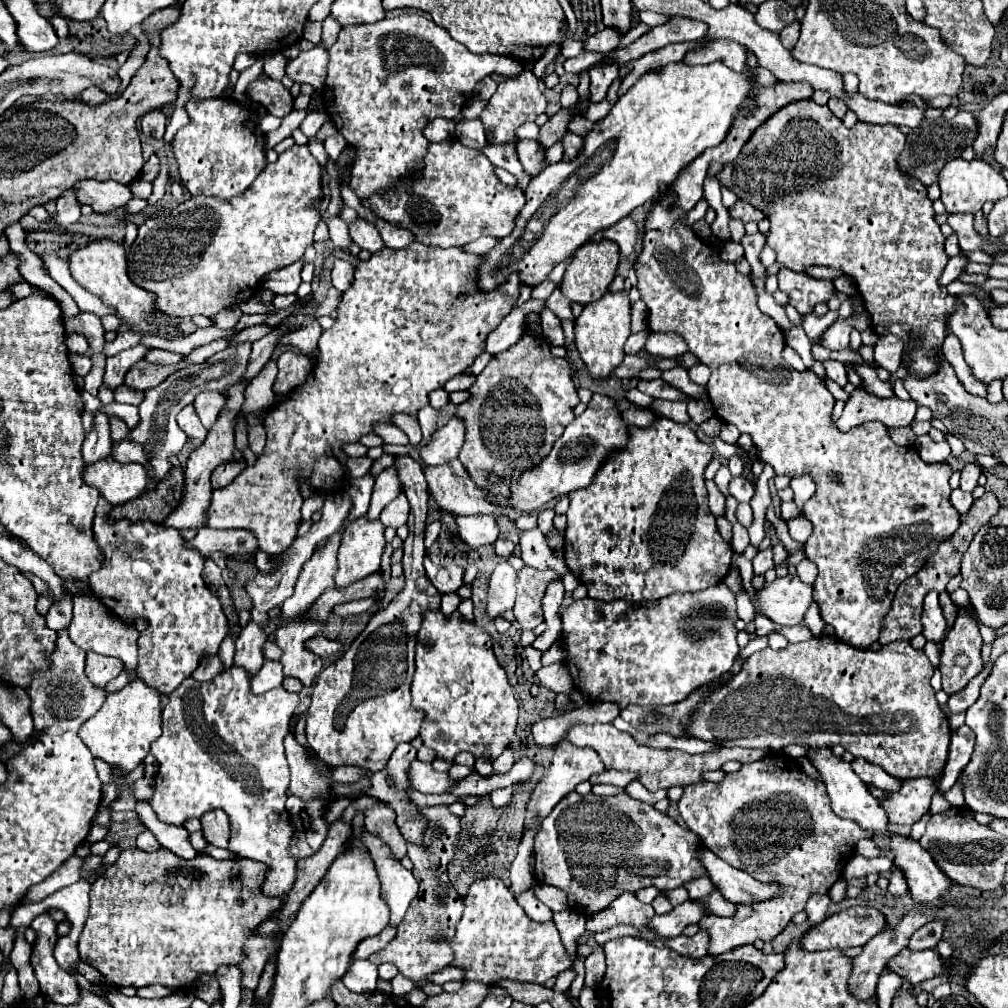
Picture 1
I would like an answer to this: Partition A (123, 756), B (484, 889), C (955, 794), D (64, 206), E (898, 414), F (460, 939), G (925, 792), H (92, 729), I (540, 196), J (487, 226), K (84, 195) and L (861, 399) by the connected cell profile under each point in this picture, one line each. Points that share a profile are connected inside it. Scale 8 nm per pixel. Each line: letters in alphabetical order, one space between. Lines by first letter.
A H
B F
C
D
E L
G
I
J
K

